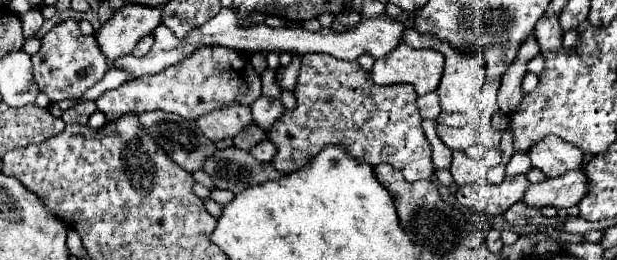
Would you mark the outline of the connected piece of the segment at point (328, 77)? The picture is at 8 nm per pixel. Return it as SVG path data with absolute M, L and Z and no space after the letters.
M304 55L302 67L298 73L298 81L294 87L296 107L286 109L278 123L266 131L266 137L276 145L276 155L272 159L272 165L282 171L290 173L306 165L324 145L338 143L348 149L350 155L368 161L372 167L380 163L390 163L394 169L402 171L404 177L412 181L420 179L432 179L434 165L430 159L430 145L422 131L422 117L418 115L416 107L416 91L410 85L376 85L370 77L370 71L362 69L358 63L342 61L332 55Z

